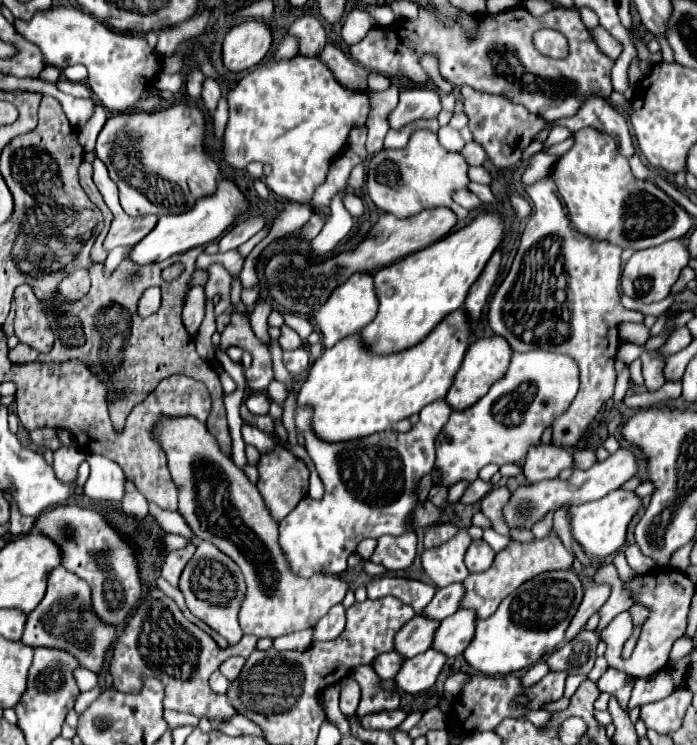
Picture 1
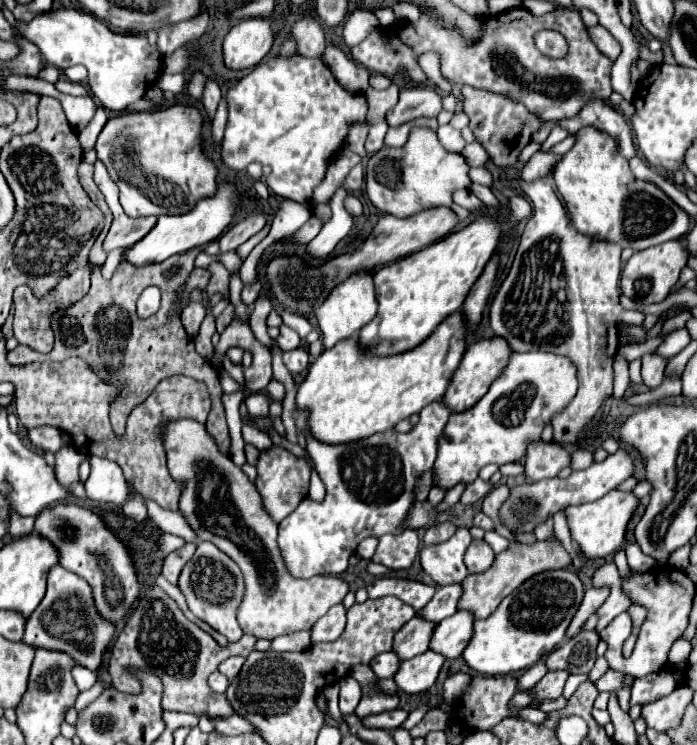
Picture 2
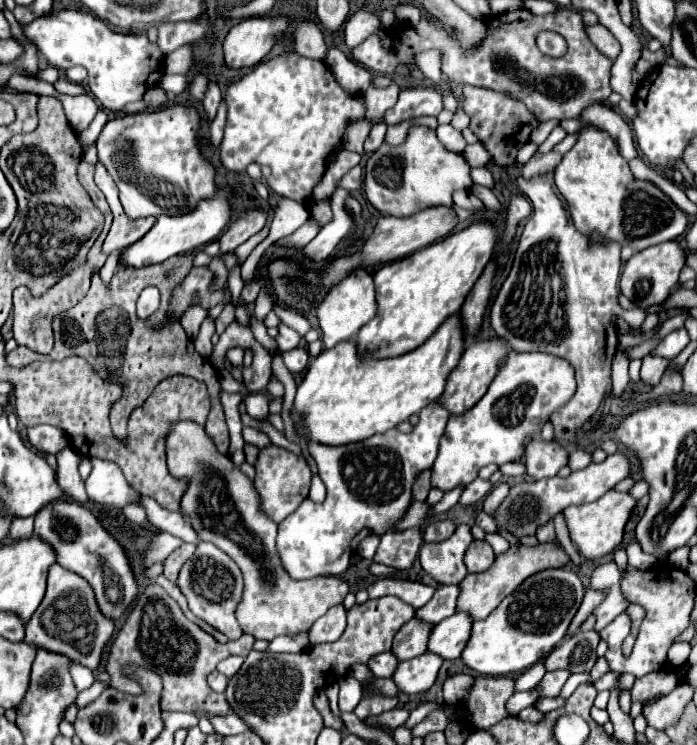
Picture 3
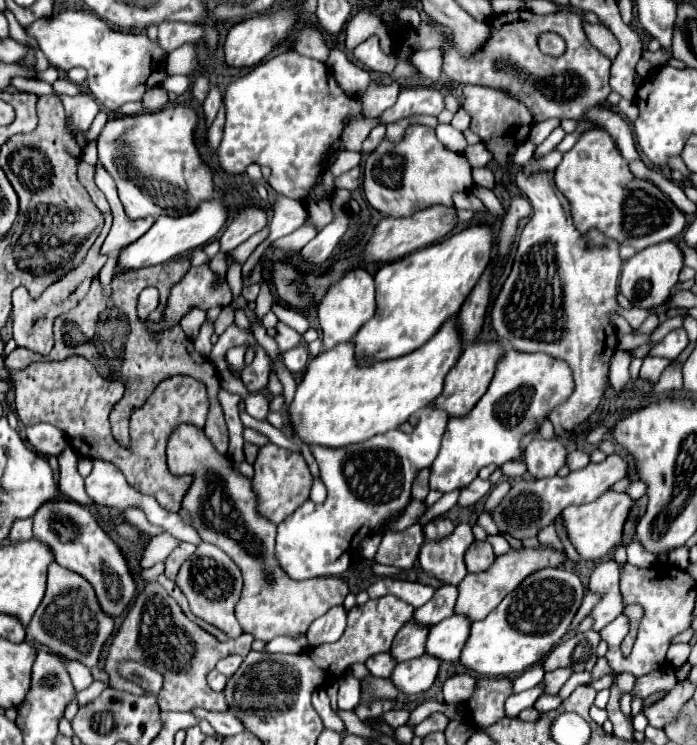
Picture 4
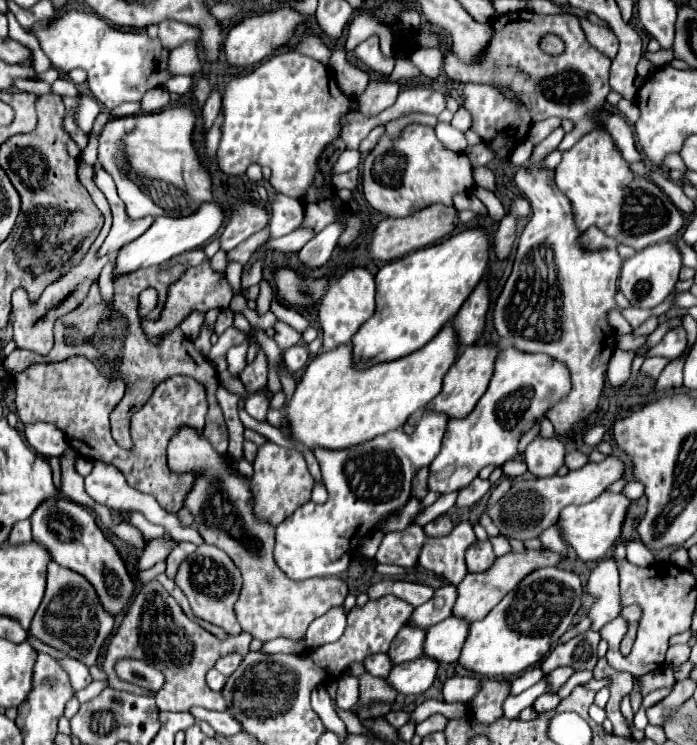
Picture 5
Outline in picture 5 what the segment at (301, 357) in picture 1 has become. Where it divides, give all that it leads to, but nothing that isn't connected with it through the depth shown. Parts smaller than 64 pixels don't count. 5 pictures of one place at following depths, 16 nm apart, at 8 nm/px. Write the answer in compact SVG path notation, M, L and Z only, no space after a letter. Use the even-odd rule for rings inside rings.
M298 344L298 346L292 346L284 352L284 364L288 366L288 370L294 374L298 370L302 370L306 364L308 364L308 348L304 344Z

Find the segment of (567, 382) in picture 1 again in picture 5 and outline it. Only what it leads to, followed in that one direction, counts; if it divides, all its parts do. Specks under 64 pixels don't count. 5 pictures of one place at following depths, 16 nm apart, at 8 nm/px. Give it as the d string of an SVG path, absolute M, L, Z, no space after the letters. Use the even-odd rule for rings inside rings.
M512 346L502 348L494 364L490 386L476 408L466 418L448 422L442 450L430 464L428 490L438 494L458 492L468 486L484 466L502 466L516 458L520 436L530 430L536 420L542 420L546 410L570 392L570 386L570 374L562 362L546 354L520 352Z

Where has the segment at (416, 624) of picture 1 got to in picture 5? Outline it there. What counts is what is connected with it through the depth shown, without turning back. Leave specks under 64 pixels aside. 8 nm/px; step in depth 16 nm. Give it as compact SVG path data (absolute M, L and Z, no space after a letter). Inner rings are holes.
M404 626L398 632L398 636L392 640L392 648L388 650L388 656L392 664L416 660L422 656L422 644L424 644L424 630Z

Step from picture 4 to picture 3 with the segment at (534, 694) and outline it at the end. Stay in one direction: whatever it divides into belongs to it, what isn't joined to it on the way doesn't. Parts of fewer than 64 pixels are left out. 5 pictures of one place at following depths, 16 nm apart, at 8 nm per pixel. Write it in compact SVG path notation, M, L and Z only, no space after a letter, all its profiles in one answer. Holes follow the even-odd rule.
M532 688L532 690L526 690L526 692L512 694L510 700L508 700L508 716L516 716L520 710L532 706L536 702L538 694L540 694L540 688Z

